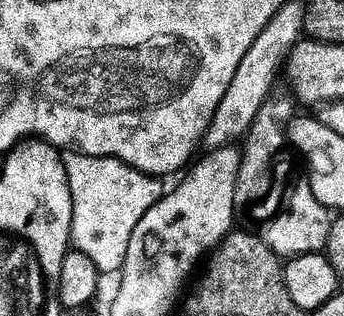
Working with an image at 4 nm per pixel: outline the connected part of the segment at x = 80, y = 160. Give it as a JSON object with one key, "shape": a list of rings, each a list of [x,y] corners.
{"shape":[[[70,152],[64,158],[68,184],[72,192],[72,232],[70,240],[75,251],[92,260],[102,276],[117,275],[126,262],[128,244],[136,224],[144,220],[148,208],[162,199],[164,189],[157,177],[133,170],[118,158],[97,158]]]}

